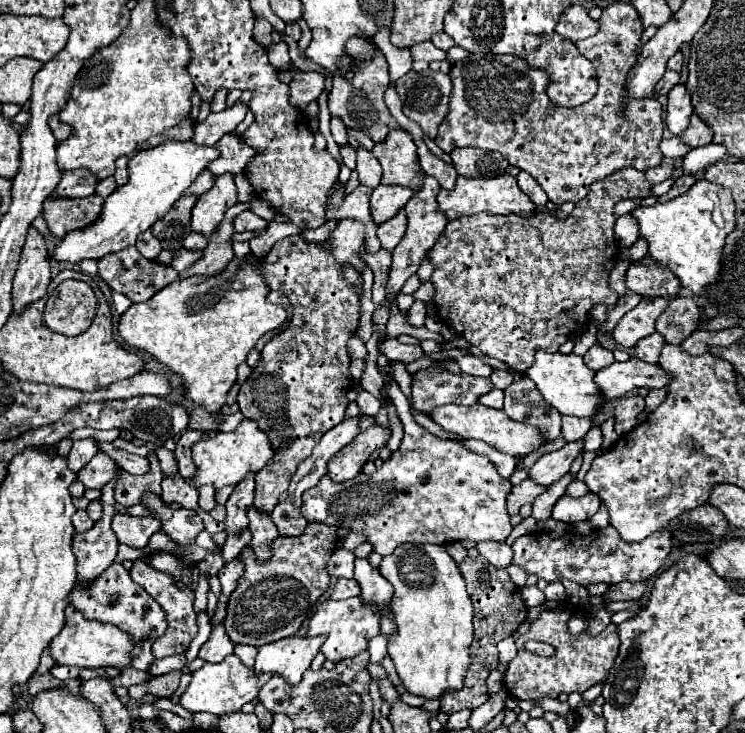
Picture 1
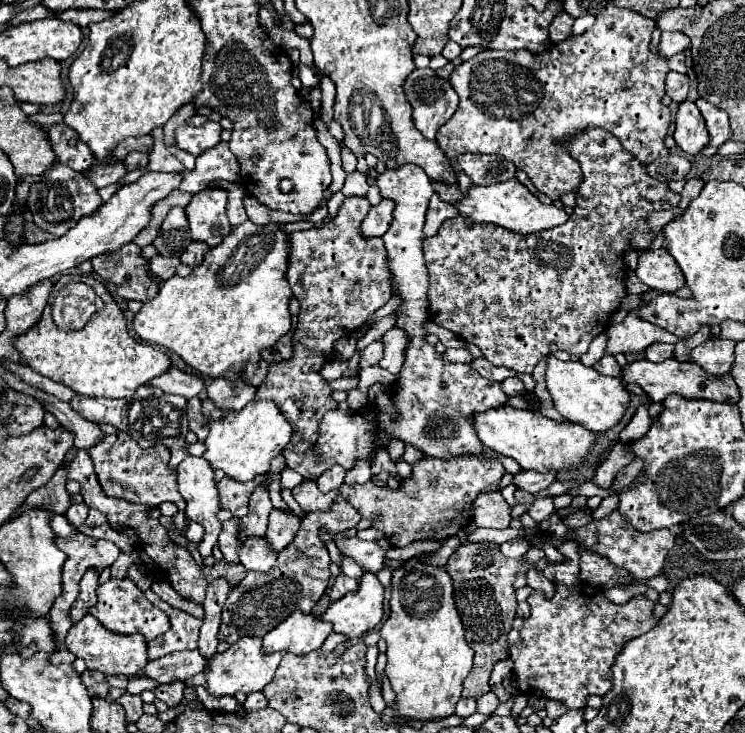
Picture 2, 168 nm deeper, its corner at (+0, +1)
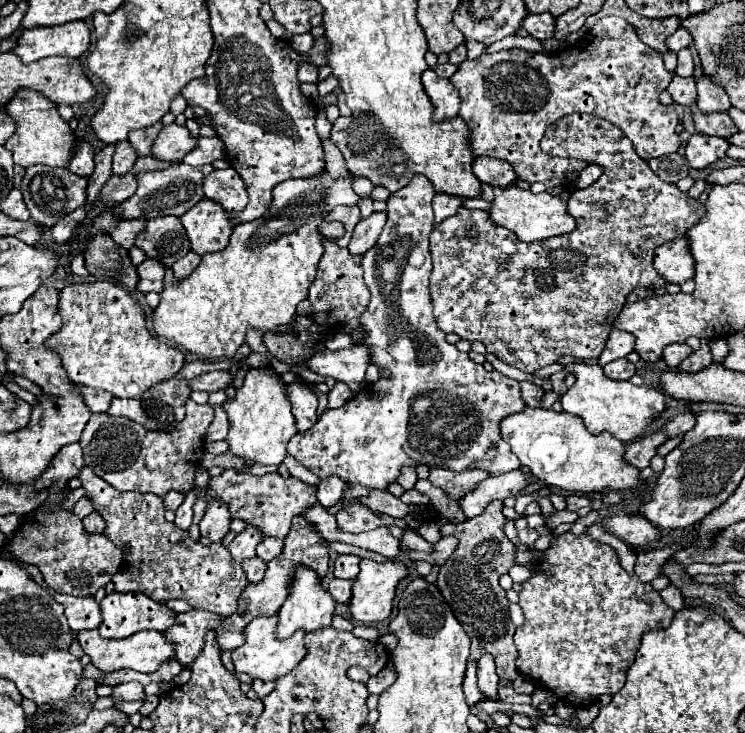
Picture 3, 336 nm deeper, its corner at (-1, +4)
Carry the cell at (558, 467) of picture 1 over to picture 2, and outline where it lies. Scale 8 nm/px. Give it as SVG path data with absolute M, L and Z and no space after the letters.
M521 471L511 481L515 489L521 489L525 493L537 493L547 489L551 483L555 483L553 473L537 473L537 471Z

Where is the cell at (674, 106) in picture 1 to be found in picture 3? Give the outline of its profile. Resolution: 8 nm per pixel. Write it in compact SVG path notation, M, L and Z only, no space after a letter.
M694 132L690 140L686 142L684 150L686 150L686 158L692 168L706 168L708 164L726 156L728 142L724 138Z

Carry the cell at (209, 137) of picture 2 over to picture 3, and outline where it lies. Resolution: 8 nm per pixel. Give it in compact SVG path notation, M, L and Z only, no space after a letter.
M170 124L164 126L154 140L152 156L156 156L158 160L182 160L196 146L198 138L194 138L186 126Z

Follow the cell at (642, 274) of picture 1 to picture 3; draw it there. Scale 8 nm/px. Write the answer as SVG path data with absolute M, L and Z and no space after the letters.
M678 236L656 248L654 270L672 284L682 284L694 276L694 260L688 252L686 236Z

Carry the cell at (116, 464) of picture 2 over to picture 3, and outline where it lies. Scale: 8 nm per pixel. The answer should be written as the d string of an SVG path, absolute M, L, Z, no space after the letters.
M194 400L186 402L186 418L178 424L176 432L150 432L144 426L108 414L92 414L88 420L80 446L84 450L84 462L110 486L120 492L152 492L156 496L166 496L170 490L188 494L192 490L194 470L202 456L206 428L214 420L214 410Z

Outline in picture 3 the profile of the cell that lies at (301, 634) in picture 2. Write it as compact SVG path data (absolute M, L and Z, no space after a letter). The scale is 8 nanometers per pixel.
M298 568L296 576L294 576L294 584L290 588L290 596L286 598L286 602L278 610L276 636L284 640L284 638L290 638L296 630L316 632L316 630L322 630L326 626L330 626L332 616L334 616L334 604L336 604L334 598L322 588L318 576L310 568Z

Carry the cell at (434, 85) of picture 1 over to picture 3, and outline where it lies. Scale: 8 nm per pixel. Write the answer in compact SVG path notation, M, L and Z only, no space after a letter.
M428 68L422 74L422 84L434 106L434 122L442 122L458 116L460 94L448 78L440 78L432 68Z

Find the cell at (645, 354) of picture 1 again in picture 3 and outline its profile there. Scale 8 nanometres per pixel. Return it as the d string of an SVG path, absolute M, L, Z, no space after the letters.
M668 344L668 346L662 350L662 360L664 360L670 368L676 368L690 352L692 352L692 348L688 348L686 344Z

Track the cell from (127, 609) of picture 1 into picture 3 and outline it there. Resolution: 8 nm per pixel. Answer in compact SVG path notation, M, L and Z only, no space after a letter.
M112 592L112 594L106 594L100 602L100 610L102 610L102 624L100 624L98 630L100 630L102 638L128 638L128 636L132 636L140 630L164 632L174 624L174 616L176 616L176 612L166 608L166 604L150 600L142 592L126 592L126 594Z

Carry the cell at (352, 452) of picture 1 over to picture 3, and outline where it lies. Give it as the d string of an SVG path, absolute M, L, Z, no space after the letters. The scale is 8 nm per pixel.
M326 476L326 478L322 478L320 484L318 484L318 502L324 508L334 506L342 498L344 488L346 488L346 482L340 480L338 476Z

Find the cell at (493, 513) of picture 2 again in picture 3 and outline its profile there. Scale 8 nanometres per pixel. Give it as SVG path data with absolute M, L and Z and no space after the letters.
M492 500L484 512L476 518L470 518L466 522L454 524L446 522L440 526L442 536L456 536L460 540L454 554L442 564L438 574L438 588L444 594L446 602L450 604L454 616L466 630L466 634L472 640L470 648L470 662L478 662L478 656L492 654L496 664L496 672L499 678L505 678L514 682L519 672L514 666L518 652L514 648L514 624L510 620L510 602L506 598L506 592L498 584L498 578L506 574L516 564L516 546L506 538L504 534L504 514L502 514L502 502Z

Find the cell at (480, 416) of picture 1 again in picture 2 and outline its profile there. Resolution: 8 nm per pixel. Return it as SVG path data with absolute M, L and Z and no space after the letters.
M499 407L493 411L485 411L475 415L475 429L479 439L493 451L515 459L523 469L533 469L539 473L545 471L569 471L577 469L587 461L589 449L595 445L597 435L583 427L581 423L563 421L557 423L553 419L543 417L539 411L523 411L513 407Z

